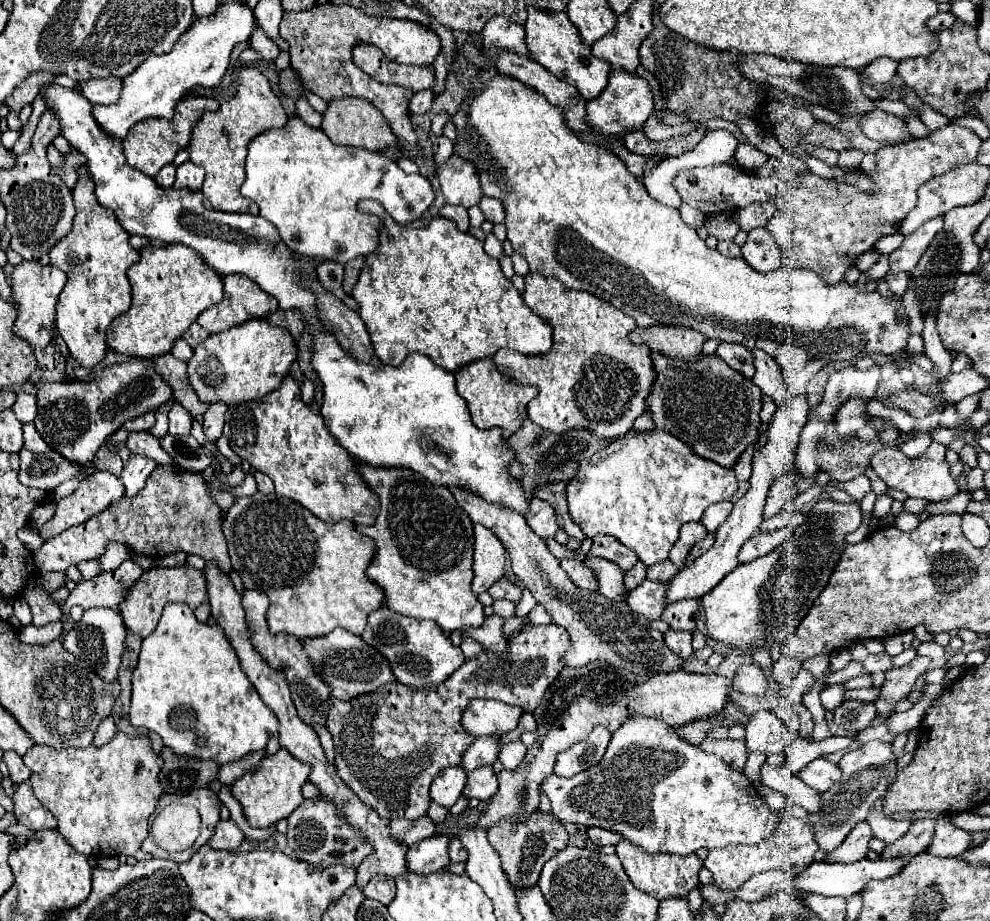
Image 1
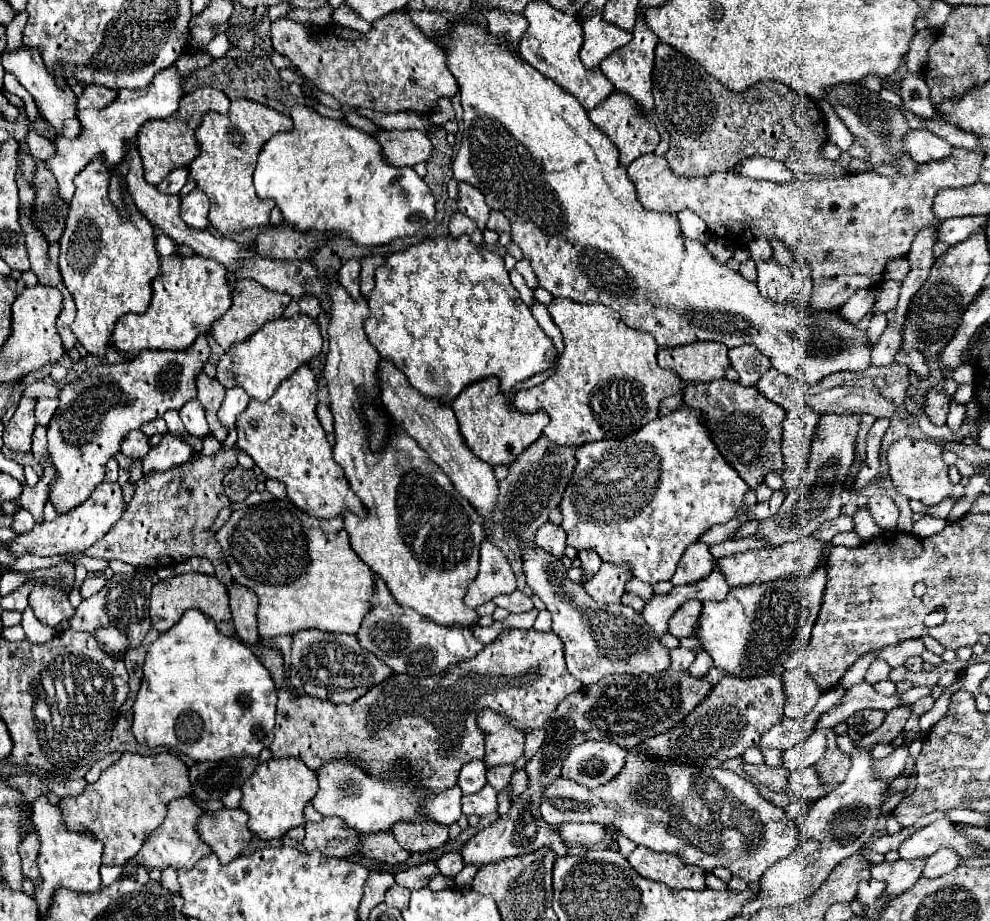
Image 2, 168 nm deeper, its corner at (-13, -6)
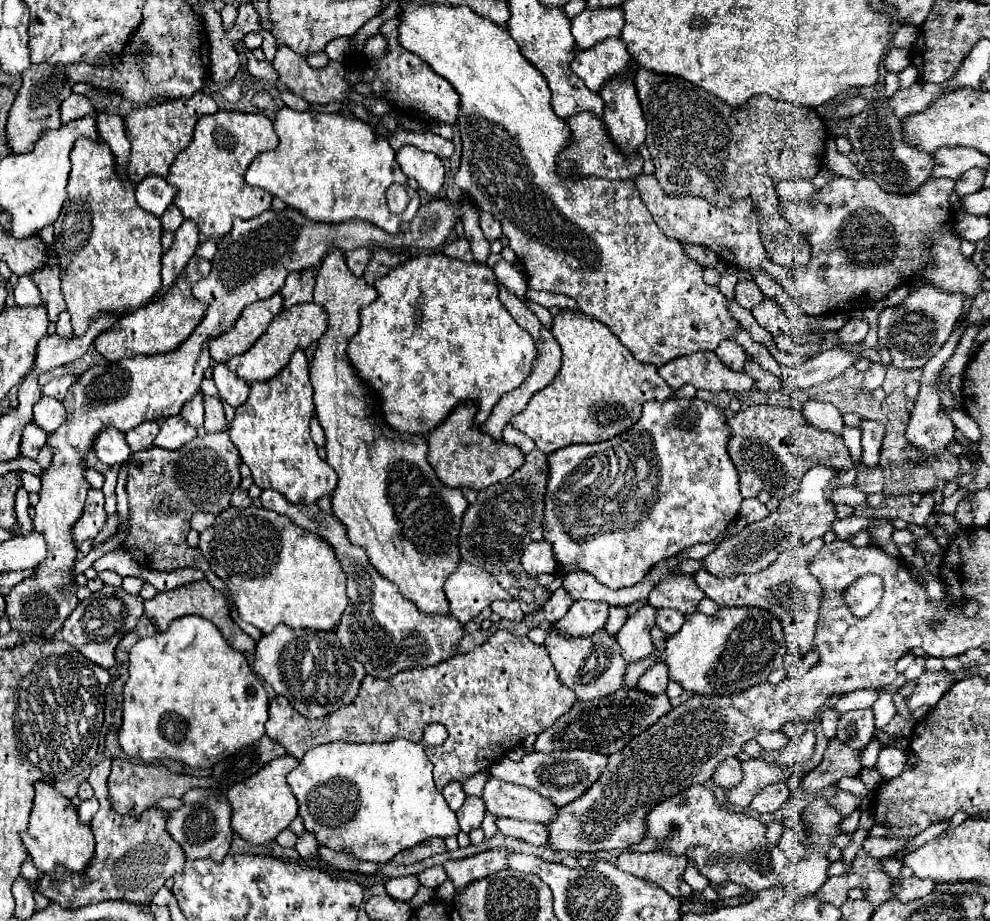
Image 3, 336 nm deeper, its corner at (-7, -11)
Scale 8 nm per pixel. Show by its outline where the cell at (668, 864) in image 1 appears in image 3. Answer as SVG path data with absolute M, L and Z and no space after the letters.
M624 851L618 857L616 865L634 877L660 885L672 897L690 897L694 893L692 887L682 877L688 861L676 859L662 851L654 851L654 853Z

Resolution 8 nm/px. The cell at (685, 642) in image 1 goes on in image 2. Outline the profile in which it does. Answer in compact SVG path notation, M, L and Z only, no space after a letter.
M682 646L670 650L670 666L668 670L686 670L696 658L696 652L694 650L686 650Z

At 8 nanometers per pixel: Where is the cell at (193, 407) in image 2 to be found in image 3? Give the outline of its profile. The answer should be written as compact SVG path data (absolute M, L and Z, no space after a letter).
M198 393L198 395L196 395L196 399L192 399L192 401L184 403L184 407L182 407L180 415L182 415L182 419L184 419L186 423L190 423L192 427L196 427L196 429L198 429L198 427L202 427L202 419L204 419L202 393Z

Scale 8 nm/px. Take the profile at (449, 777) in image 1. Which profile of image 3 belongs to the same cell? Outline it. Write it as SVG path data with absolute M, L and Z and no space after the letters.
M394 739L390 743L358 745L358 743L328 743L306 751L304 761L288 775L288 785L298 799L298 815L304 819L304 827L312 831L320 845L334 851L348 851L364 861L388 863L398 851L410 849L430 837L458 835L460 827L456 813L448 807L444 795L434 787L432 767L424 765L428 755L422 743L408 739Z

